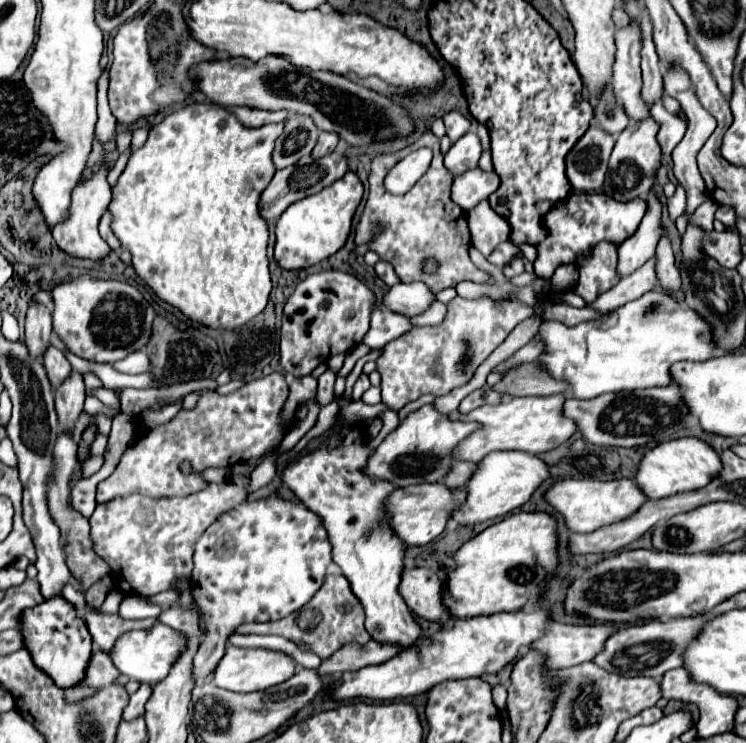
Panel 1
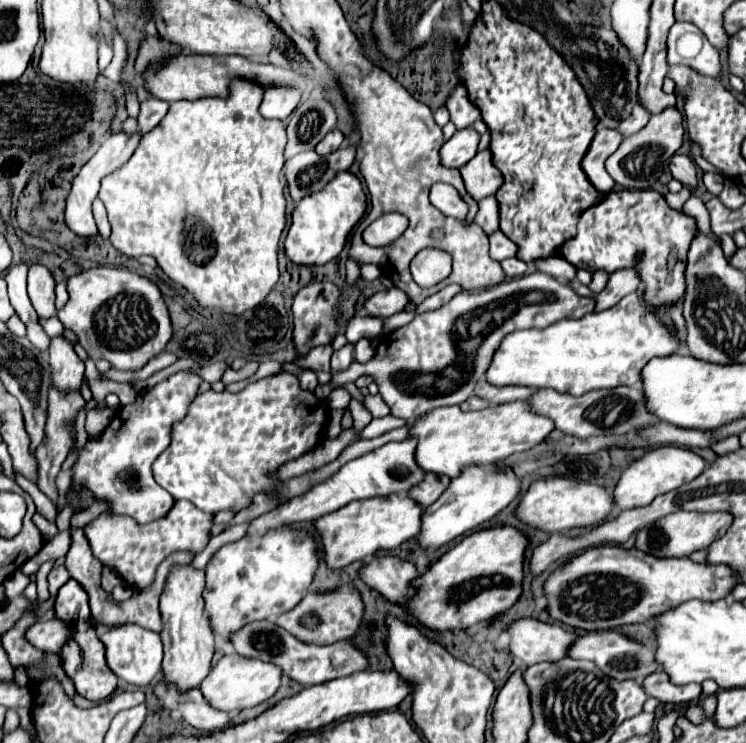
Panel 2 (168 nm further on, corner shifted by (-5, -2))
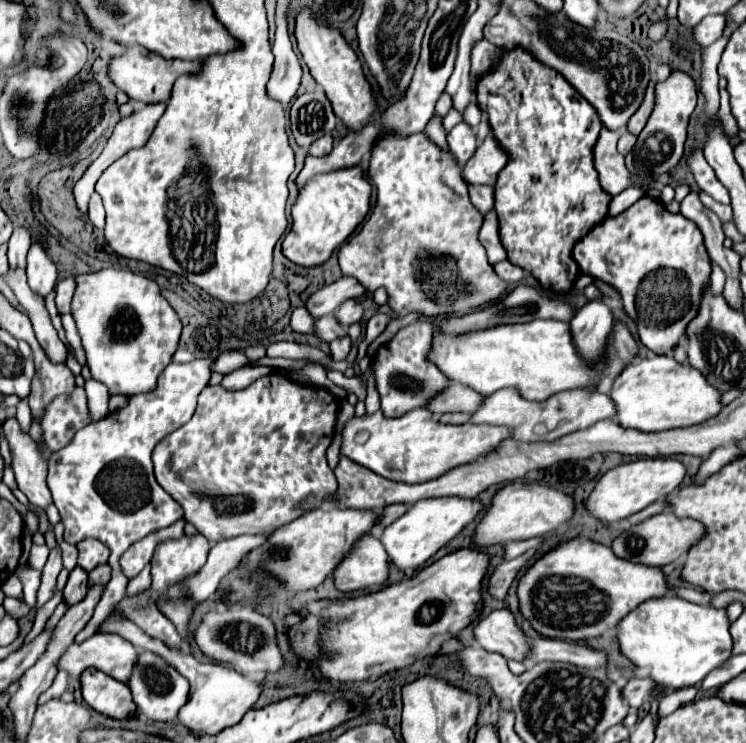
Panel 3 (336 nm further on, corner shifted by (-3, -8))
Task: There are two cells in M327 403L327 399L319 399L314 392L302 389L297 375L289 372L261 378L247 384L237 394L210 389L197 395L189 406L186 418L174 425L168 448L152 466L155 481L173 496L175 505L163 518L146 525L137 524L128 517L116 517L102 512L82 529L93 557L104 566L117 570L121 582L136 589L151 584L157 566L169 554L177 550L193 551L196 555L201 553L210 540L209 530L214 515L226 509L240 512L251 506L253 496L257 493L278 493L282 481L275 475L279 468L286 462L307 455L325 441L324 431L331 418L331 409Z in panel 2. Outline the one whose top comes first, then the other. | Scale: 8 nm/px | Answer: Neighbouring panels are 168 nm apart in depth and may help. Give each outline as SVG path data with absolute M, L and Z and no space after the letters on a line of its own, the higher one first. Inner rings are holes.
M280 372L280 374L261 378L257 380L257 382L247 384L247 386L245 386L241 392L237 392L237 394L231 394L231 392L227 390L224 390L224 392L214 392L213 389L210 389L208 392L203 392L203 394L197 395L194 401L191 402L186 418L174 425L174 429L172 429L172 439L168 448L155 460L152 466L155 481L159 486L167 490L167 492L173 496L173 499L192 502L204 513L216 515L221 512L221 510L226 509L231 509L234 513L240 512L244 508L251 506L255 494L265 493L274 495L278 493L278 486L282 484L282 481L278 480L278 477L275 475L278 473L279 468L286 462L307 455L307 453L312 452L316 446L321 445L321 443L325 441L326 434L324 434L324 431L331 418L331 409L329 409L329 404L327 403L327 399L319 399L318 395L314 392L302 389L297 375L289 374L289 372Z
M176 500L167 515L150 524L140 525L131 518L102 512L98 518L87 522L82 530L93 557L104 566L117 570L121 582L136 589L151 584L157 566L169 554L177 550L193 551L196 555L201 553L210 540L213 518L214 515L204 513L192 502Z

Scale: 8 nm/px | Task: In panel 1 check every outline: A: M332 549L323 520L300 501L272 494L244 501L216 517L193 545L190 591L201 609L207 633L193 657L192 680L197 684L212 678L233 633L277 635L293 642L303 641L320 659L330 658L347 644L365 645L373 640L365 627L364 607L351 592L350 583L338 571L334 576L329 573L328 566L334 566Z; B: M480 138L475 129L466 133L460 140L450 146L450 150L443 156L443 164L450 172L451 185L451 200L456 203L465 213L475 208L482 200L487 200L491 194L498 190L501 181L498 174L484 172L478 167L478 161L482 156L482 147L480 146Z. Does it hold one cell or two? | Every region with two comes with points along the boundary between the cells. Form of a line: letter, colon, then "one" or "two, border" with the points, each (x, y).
A: two, border (329, 573), (321, 587), (304, 606), (279, 619), (241, 623), (234, 629), (235, 632)
B: two, border (479, 167), (470, 168), (452, 180)

